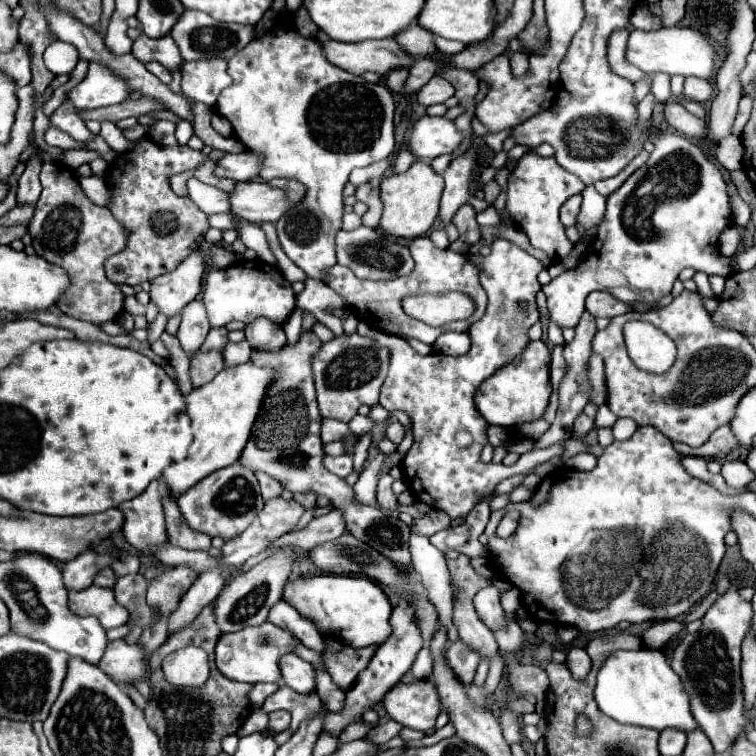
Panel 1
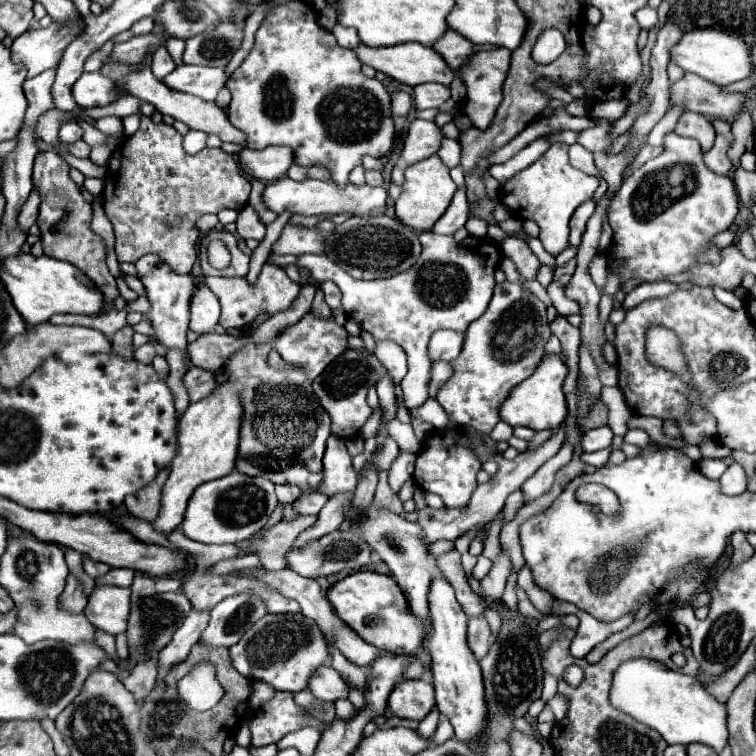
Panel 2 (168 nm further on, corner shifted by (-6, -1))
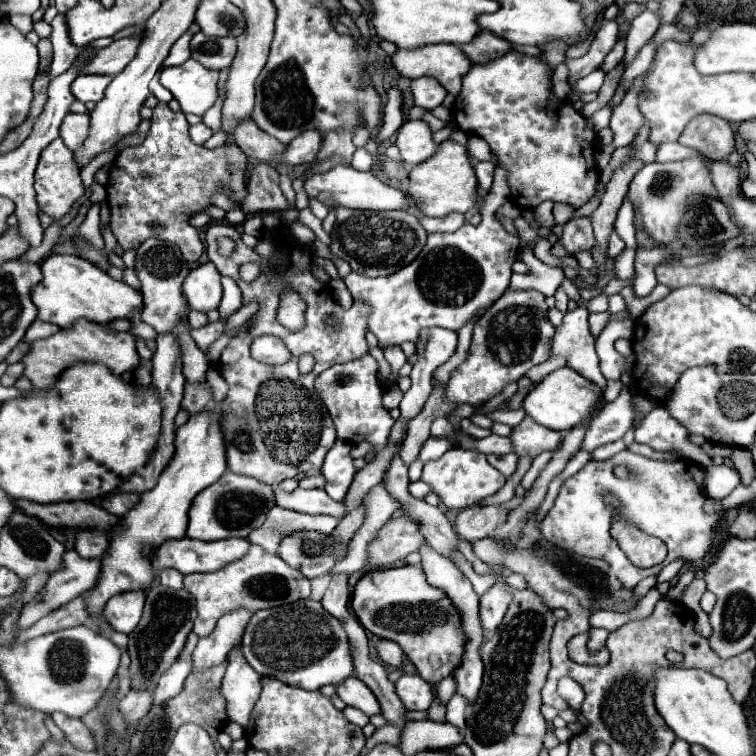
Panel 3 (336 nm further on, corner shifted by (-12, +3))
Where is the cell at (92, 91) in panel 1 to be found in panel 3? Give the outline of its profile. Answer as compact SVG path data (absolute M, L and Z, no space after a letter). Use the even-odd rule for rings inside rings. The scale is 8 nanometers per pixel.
M80 74L72 82L72 94L80 102L100 102L104 98L104 90L112 82L114 76L102 76L102 74Z

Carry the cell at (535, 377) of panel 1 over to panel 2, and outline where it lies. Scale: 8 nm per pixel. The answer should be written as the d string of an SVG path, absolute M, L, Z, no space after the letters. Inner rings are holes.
M546 356L536 368L536 372L510 392L506 402L500 406L500 418L510 426L528 426L532 430L558 428L568 416L568 404L562 390L566 374L568 374L568 368L562 364L558 356Z

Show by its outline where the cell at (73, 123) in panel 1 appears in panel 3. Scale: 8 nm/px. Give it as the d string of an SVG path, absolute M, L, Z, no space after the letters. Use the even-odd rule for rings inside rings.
M68 114L60 126L60 138L70 150L78 150L88 138L90 114Z

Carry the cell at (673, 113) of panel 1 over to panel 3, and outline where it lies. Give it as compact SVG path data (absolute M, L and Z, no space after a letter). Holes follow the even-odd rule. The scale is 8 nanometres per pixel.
M700 114L688 122L678 142L698 150L710 160L724 160L734 150L734 132L726 120L712 114Z

